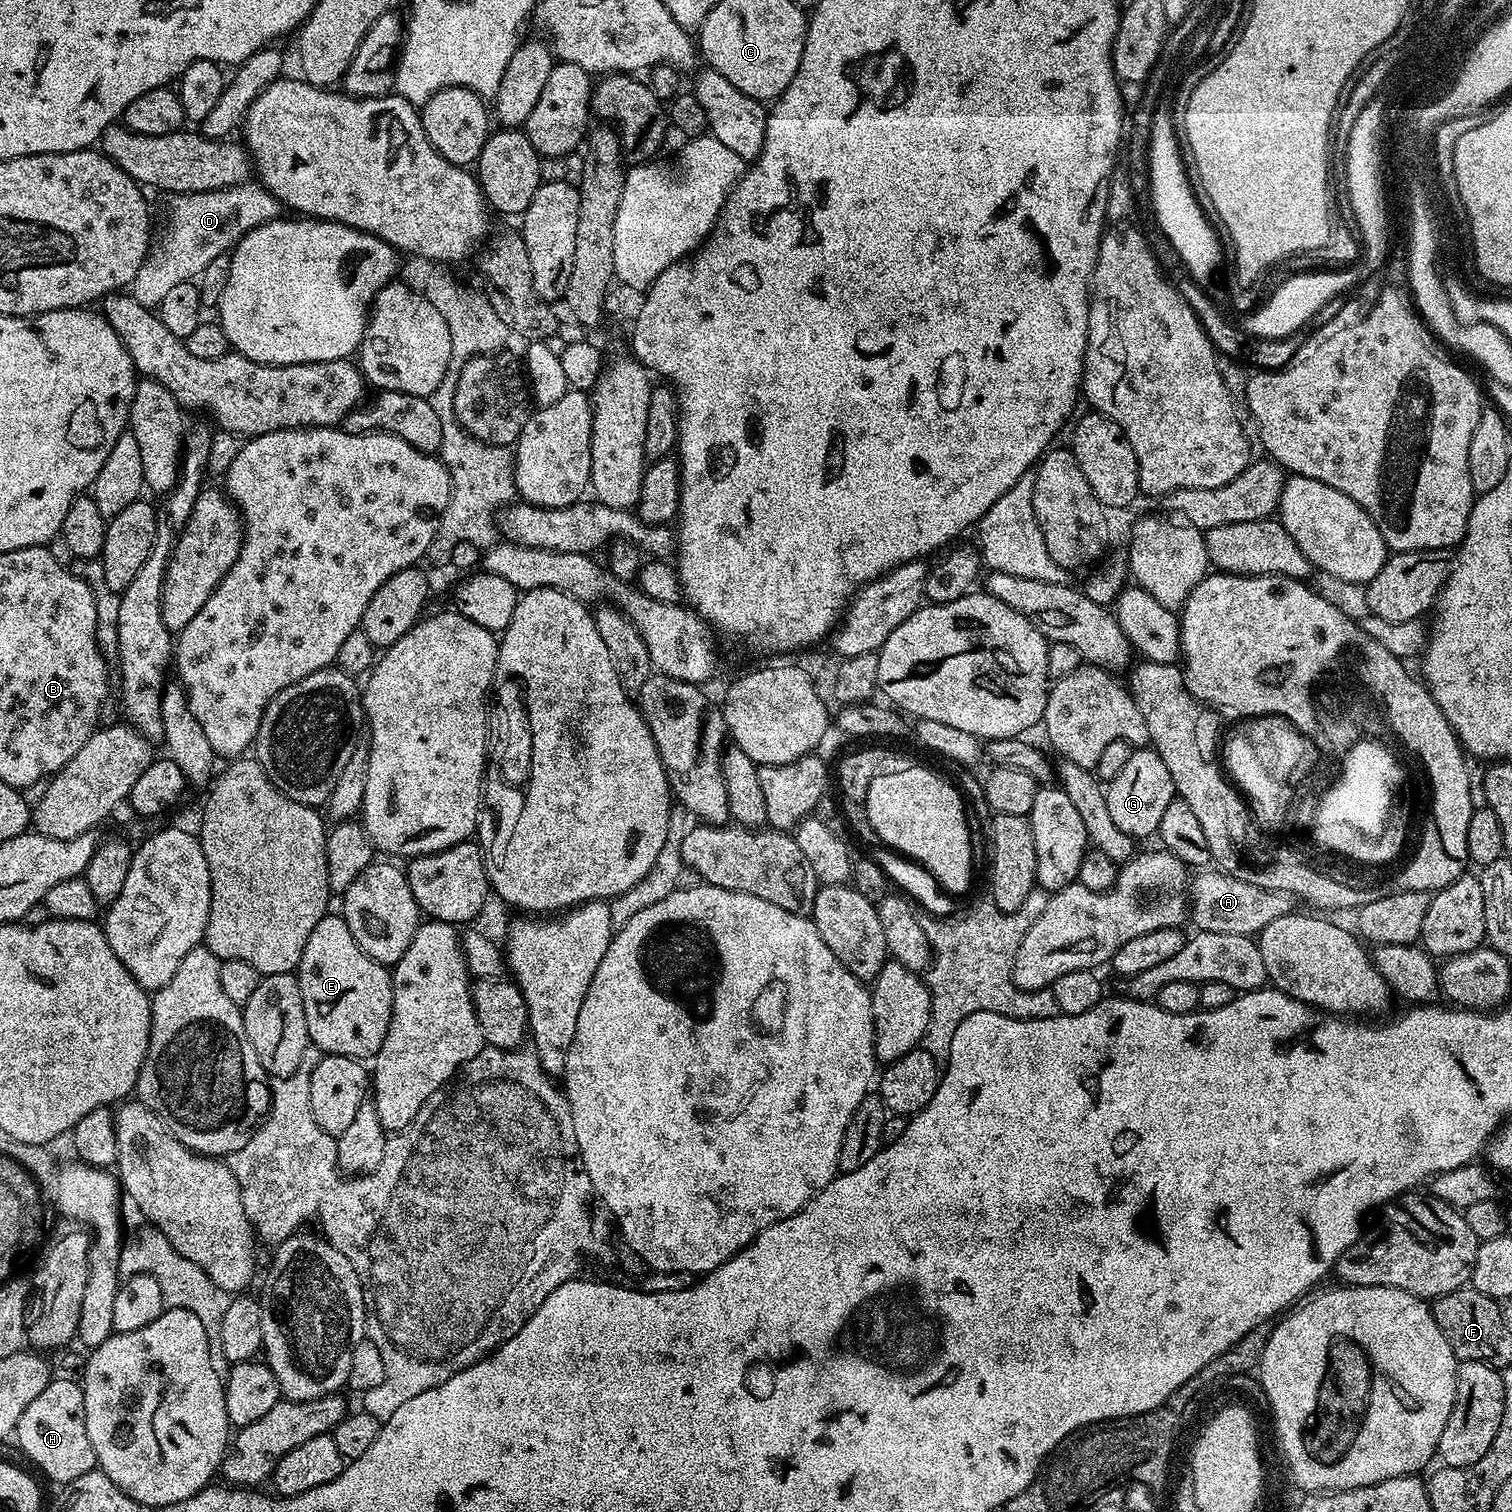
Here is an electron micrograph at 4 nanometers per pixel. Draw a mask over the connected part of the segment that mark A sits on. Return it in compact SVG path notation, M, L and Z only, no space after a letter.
M1200 870L1190 880L1190 920L1201 932L1255 937L1274 918L1293 915L1294 897L1278 890L1254 886L1219 870Z

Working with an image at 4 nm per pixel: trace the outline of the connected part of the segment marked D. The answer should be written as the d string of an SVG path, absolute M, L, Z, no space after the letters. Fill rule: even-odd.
M256 182L235 184L209 192L182 192L173 195L171 200L164 233L161 236L159 233L148 259L130 285L130 294L142 302L142 306L150 309L155 309L162 298L166 298L166 293L173 286L178 286L178 282L195 281L202 270L210 266L210 262L231 253L247 232L277 219L282 211L276 196Z

